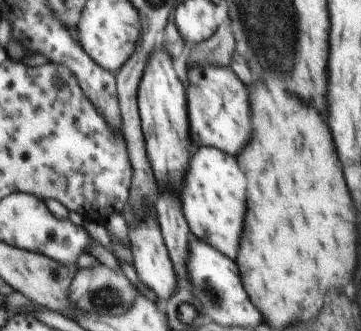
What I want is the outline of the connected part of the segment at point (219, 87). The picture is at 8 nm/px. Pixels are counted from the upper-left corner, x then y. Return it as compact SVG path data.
M222 66L188 67L190 83L187 95L187 110L190 115L190 135L192 147L196 151L202 145L212 145L224 153L238 155L252 137L252 113L250 113L250 95L246 85L240 81L232 69Z

